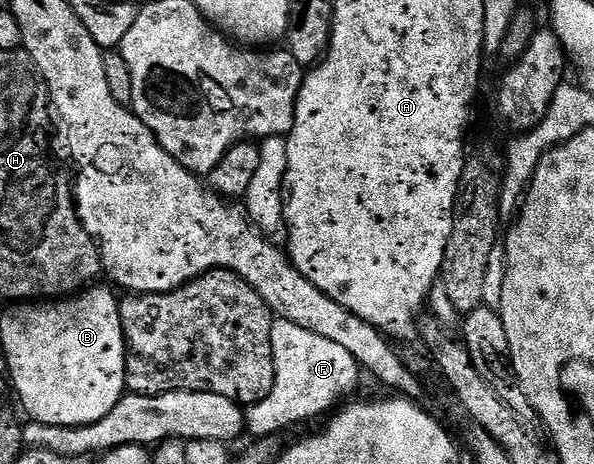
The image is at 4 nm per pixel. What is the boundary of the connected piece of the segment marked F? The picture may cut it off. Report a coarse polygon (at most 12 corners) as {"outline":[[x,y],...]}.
{"outline":[[272,320],[273,391],[255,439],[334,410],[361,374],[345,347]]}

